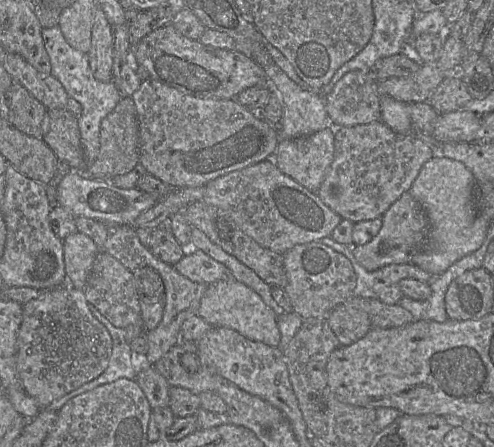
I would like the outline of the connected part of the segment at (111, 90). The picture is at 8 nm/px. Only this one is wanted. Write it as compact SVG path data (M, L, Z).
M59 25L43 28L42 37L50 58L51 74L61 82L69 97L78 101L82 106L82 112L78 117L78 126L85 163L88 166L99 154L101 122L115 108L123 95L113 80L102 82L93 76L88 55L74 49L67 43Z

